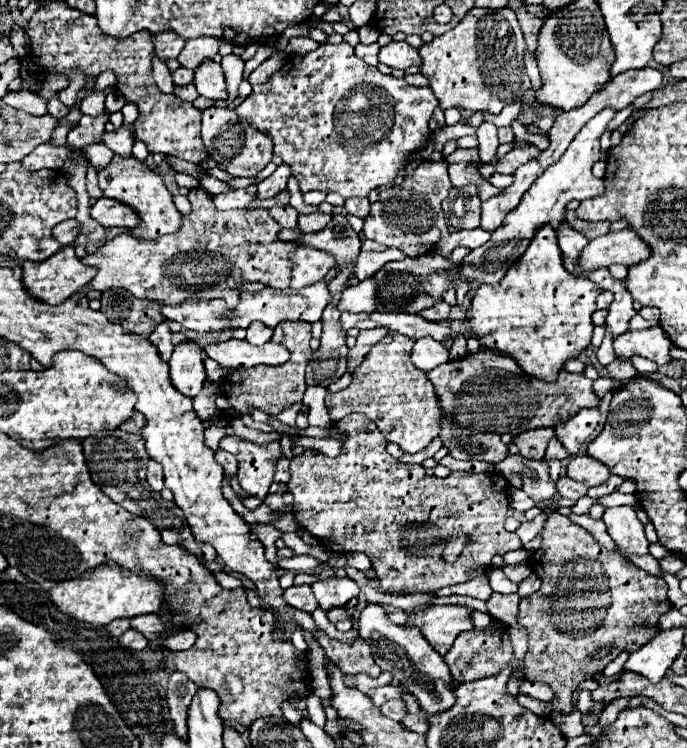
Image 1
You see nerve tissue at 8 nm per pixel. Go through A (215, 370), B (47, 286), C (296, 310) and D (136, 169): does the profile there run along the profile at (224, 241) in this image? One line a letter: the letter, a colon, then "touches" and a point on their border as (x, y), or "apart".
A: apart
B: touches (92, 267)
C: touches (206, 299)
D: touches (158, 236)

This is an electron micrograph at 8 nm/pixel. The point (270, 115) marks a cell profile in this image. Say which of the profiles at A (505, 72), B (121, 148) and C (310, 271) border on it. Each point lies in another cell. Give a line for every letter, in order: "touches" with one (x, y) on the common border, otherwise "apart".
A: touches (434, 95)
B: apart
C: apart

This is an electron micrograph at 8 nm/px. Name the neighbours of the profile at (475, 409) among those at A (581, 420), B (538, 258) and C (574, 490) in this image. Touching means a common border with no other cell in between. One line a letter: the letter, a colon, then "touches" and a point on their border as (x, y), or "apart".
A: touches (574, 414)
B: touches (524, 370)
C: apart

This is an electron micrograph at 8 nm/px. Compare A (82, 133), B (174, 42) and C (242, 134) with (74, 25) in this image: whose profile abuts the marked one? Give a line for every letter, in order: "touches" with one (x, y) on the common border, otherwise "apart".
A: apart
B: touches (153, 45)
C: touches (200, 135)

